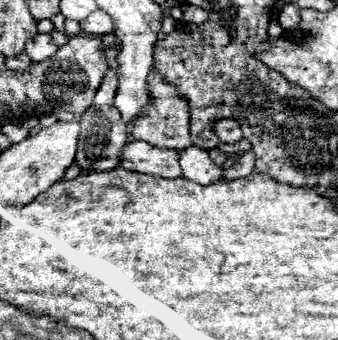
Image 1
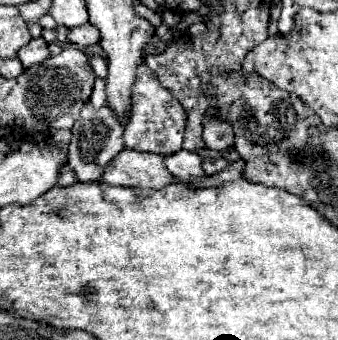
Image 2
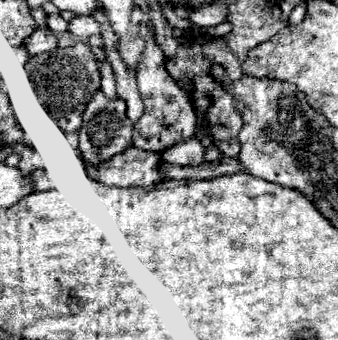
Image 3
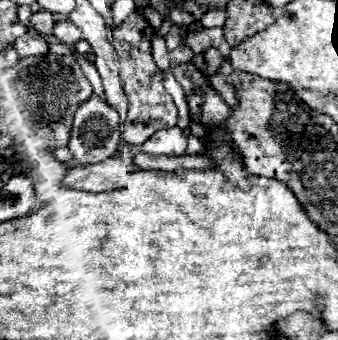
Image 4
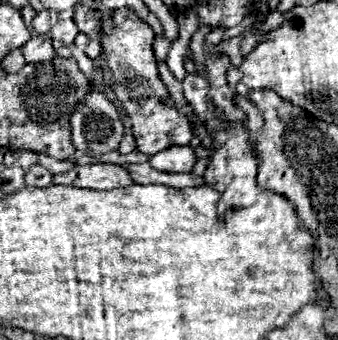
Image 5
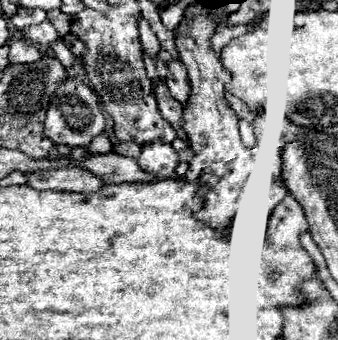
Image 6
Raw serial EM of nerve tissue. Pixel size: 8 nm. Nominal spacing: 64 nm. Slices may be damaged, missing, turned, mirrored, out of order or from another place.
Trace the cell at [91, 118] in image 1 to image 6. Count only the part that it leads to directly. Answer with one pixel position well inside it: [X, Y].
[74, 119]

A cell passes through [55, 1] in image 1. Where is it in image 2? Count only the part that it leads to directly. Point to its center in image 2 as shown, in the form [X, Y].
[31, 12]

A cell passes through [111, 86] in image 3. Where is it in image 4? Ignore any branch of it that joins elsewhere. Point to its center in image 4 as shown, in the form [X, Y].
[90, 71]

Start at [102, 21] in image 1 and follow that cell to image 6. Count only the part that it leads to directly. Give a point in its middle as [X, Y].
[45, 33]

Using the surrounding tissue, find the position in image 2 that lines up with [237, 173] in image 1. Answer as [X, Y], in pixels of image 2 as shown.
[233, 178]

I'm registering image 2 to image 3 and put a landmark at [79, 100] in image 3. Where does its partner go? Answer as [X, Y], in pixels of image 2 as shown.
[70, 105]

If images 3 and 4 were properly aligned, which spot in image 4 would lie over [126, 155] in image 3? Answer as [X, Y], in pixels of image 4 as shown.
[117, 161]

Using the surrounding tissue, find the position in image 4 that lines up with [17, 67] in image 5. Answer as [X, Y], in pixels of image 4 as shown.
[10, 62]

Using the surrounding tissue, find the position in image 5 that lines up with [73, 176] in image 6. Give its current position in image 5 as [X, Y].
[92, 176]

